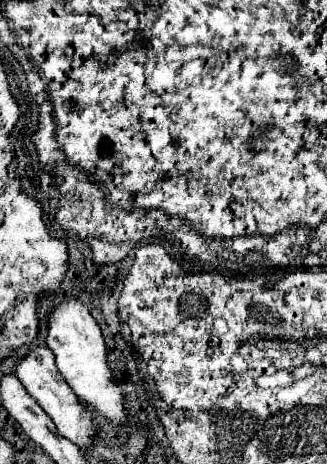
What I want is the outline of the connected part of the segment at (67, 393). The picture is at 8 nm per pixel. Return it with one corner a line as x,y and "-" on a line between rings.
38,346
32,352
28,352
18,362
16,376
22,382
22,386
26,388
26,392
30,392
30,396
36,398
36,402
44,408
44,412
54,420
54,424
62,436
66,436
80,448
92,444
92,436
96,434
96,424
92,422
92,414
88,414
86,408
82,408
82,404
78,402
78,396
70,390
68,384
64,384
62,374
58,374
58,368
54,364
54,354
50,348

